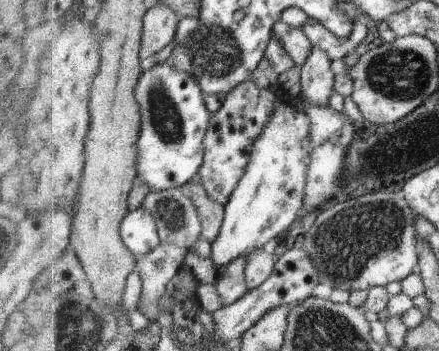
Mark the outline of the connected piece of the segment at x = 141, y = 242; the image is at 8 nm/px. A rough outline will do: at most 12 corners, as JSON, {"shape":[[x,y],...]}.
{"shape":[[142,207],[127,215],[122,235],[136,256],[162,243],[155,216]]}

